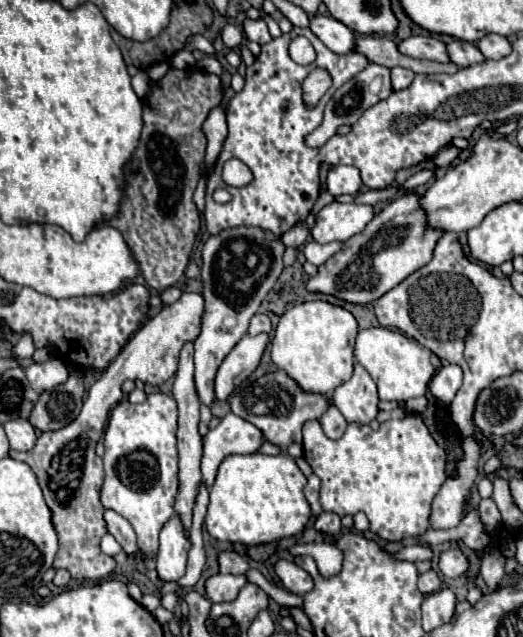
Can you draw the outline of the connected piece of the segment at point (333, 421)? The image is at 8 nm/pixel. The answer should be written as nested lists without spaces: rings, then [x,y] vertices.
[[[330,403],[330,407],[326,409],[326,413],[320,417],[322,421],[322,427],[324,427],[324,433],[330,437],[330,439],[340,439],[344,429],[346,429],[346,419],[344,415]]]

